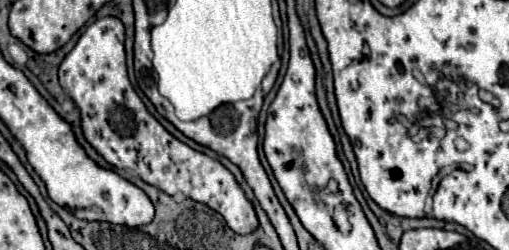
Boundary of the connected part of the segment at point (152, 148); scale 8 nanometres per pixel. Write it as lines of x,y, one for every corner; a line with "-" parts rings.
105,16
93,22
79,38
75,48
59,64
59,84
69,92
81,114
85,140
115,168
137,170
143,182
157,186
165,194
177,192
191,200
203,202
223,214
225,222
237,234
255,230
257,216
253,204
235,182
233,174
217,160
189,148
169,134
145,108
143,100
133,90
125,66
125,28
115,16

